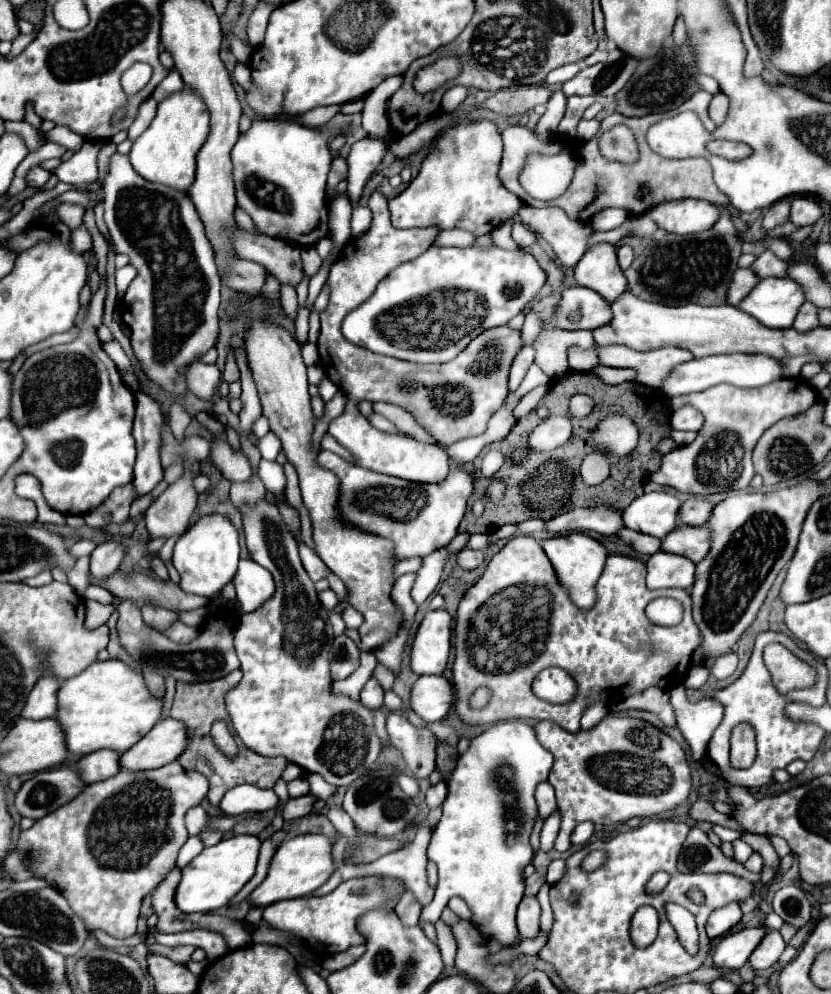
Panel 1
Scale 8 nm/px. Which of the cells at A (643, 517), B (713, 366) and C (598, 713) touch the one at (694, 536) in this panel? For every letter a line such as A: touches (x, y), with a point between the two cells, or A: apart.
A: touches (670, 532)
B: apart
C: apart

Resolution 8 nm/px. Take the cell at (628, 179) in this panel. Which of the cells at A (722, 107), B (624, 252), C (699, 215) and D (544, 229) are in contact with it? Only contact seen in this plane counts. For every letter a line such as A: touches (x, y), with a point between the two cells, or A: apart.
A: touches (709, 114)
B: apart
C: touches (680, 199)
D: touches (568, 214)

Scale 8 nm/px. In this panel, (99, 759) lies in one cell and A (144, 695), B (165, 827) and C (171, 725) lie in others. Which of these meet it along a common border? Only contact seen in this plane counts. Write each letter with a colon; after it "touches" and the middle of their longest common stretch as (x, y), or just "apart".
A: touches (102, 748)
B: touches (107, 778)
C: touches (121, 762)

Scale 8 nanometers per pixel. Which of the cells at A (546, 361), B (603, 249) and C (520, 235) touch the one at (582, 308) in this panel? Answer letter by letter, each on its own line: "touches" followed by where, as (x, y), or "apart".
A: touches (569, 329)
B: touches (595, 291)
C: apart

